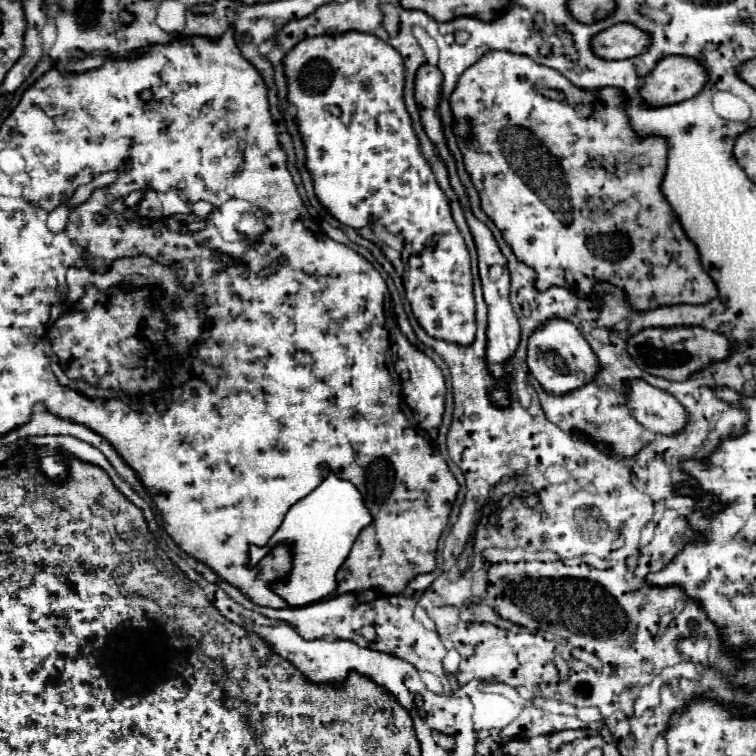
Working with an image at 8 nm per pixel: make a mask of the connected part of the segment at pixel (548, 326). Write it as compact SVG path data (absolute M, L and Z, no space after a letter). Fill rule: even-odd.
M550 318L540 328L536 328L528 338L528 368L532 376L542 384L550 394L566 394L572 392L586 382L590 382L596 374L596 356L592 348L578 332L578 328L562 318Z

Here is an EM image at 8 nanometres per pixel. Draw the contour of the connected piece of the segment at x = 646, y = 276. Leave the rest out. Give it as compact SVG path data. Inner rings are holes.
M492 50L486 52L476 64L472 64L464 74L460 76L452 96L450 96L450 108L454 118L464 120L462 124L466 126L466 132L458 134L458 148L464 158L464 168L468 176L472 178L472 184L480 196L480 206L482 210L492 218L498 230L502 230L504 240L512 246L514 254L528 266L536 270L536 288L546 290L550 286L562 286L562 288L572 288L576 294L586 296L590 294L590 288L594 282L608 280L614 286L620 286L626 290L632 306L636 310L650 310L656 306L670 306L670 304L706 304L708 300L716 298L716 286L712 278L704 272L698 250L696 246L688 240L684 234L680 222L676 220L674 212L670 210L668 202L664 200L660 192L660 182L666 170L666 142L664 138L648 136L644 140L636 138L636 134L628 126L628 118L624 114L622 106L622 92L616 88L604 88L600 92L588 94L580 88L576 88L572 82L568 82L560 72L546 68L542 64L536 64L528 56L512 54L512 52L500 52ZM550 90L562 92L564 100L554 100L550 98Z

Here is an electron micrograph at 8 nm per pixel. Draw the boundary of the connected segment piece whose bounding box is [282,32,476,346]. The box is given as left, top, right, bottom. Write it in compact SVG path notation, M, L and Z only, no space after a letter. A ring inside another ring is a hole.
M348 32L342 36L312 36L298 42L282 60L288 82L288 102L298 108L296 124L306 150L306 170L312 176L318 202L330 216L344 226L358 230L372 240L392 266L404 278L404 286L412 314L428 336L458 346L470 346L476 336L476 304L472 296L470 254L452 220L450 204L434 180L430 164L418 148L410 116L404 106L404 64L400 54L376 36ZM372 224L380 224L398 236L402 248L396 250L372 232Z

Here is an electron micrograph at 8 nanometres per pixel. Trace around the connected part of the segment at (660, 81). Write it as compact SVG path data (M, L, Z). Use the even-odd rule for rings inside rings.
M668 56L644 76L638 92L648 108L662 108L698 94L706 78L700 62L684 56Z

